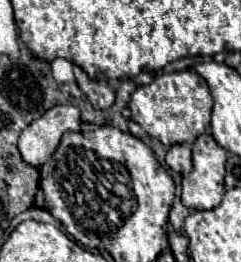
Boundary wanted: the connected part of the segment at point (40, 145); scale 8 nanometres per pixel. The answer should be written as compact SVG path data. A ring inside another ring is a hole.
M57 104L21 132L19 152L23 160L33 166L43 166L67 130L81 130L81 112L73 104Z

